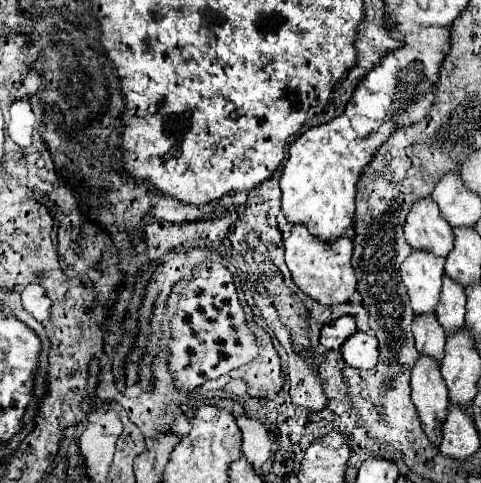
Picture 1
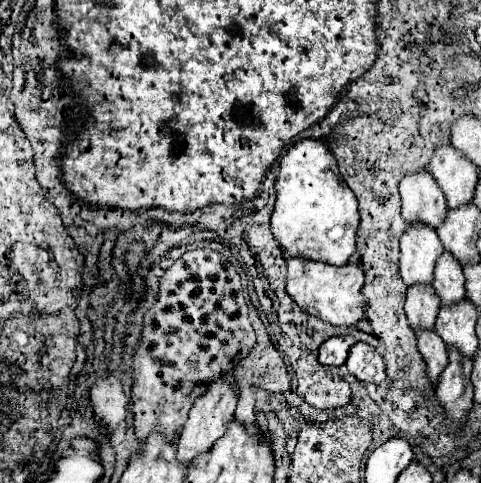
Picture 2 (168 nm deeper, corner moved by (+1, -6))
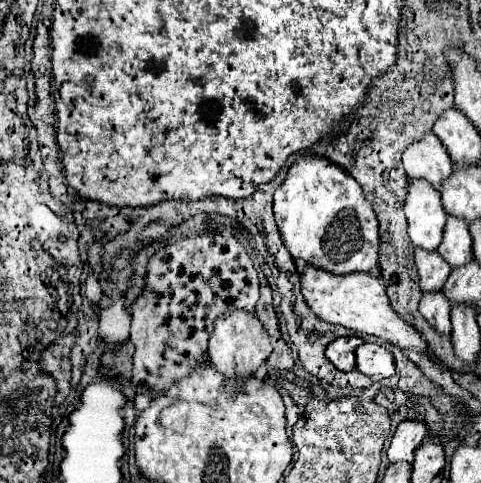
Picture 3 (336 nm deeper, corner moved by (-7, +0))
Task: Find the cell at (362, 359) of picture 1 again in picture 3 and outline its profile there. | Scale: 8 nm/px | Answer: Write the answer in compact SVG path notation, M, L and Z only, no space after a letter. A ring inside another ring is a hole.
M364 342L356 350L356 370L370 376L372 380L390 378L394 376L394 358L386 346Z

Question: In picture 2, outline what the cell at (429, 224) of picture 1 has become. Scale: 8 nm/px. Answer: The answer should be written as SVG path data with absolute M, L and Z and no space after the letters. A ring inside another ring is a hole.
M428 170L410 172L400 180L402 216L410 222L426 222L436 228L446 216L446 196Z

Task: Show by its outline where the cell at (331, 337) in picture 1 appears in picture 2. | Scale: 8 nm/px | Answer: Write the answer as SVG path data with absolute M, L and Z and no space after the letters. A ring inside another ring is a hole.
M334 336L332 340L326 340L320 346L318 362L324 366L342 366L348 358L348 350L356 344L358 340L354 336Z

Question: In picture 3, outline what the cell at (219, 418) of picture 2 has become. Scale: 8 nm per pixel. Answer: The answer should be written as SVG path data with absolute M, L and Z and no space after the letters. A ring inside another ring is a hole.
M242 310L232 312L226 318L218 318L214 324L214 332L210 338L208 358L216 366L216 370L228 380L246 380L250 378L262 362L272 354L272 344L268 334L264 332L256 314L246 314Z

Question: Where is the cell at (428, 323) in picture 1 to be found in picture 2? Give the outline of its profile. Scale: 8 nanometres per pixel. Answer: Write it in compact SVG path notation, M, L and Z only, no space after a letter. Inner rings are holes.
M414 284L406 290L406 316L412 328L434 328L440 298L430 284Z

